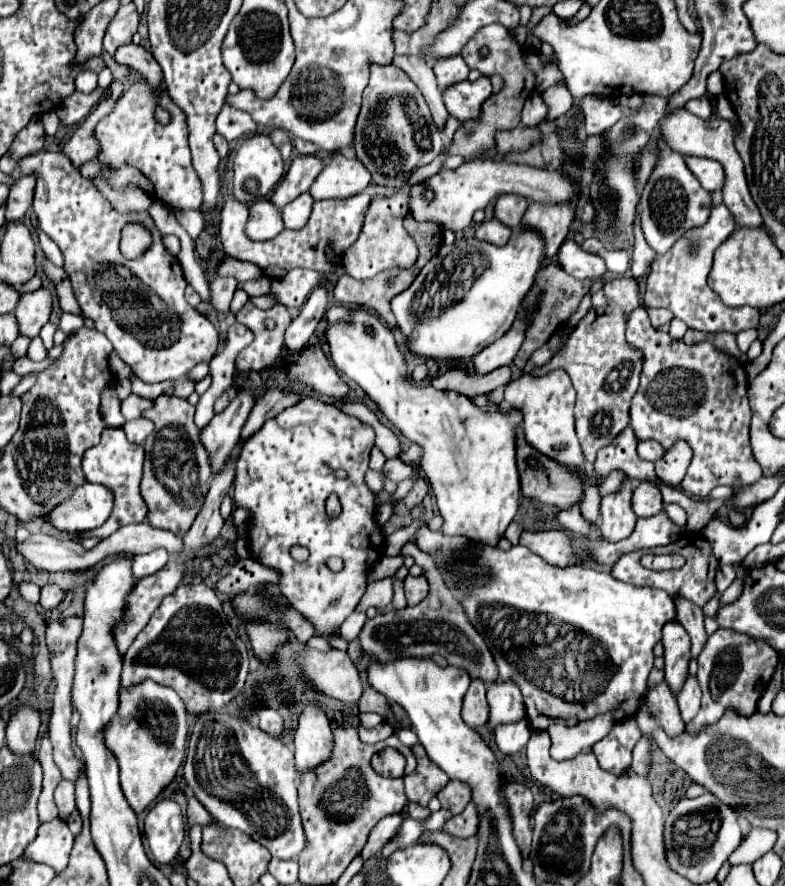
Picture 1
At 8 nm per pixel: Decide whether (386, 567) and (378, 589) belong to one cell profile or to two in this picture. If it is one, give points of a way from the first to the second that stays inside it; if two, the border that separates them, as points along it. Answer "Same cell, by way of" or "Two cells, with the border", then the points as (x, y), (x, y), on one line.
Two cells, with the border (369, 580), (382, 580), (383, 578), (388, 577), (393, 578)

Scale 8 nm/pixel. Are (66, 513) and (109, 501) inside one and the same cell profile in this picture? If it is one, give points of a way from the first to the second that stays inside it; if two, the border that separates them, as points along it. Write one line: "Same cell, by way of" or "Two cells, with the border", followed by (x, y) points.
Same cell, by way of (86, 515)

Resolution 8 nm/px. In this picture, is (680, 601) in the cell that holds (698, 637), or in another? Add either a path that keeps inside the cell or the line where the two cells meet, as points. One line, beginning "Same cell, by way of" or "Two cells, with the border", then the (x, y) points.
Same cell, by way of (691, 619)

